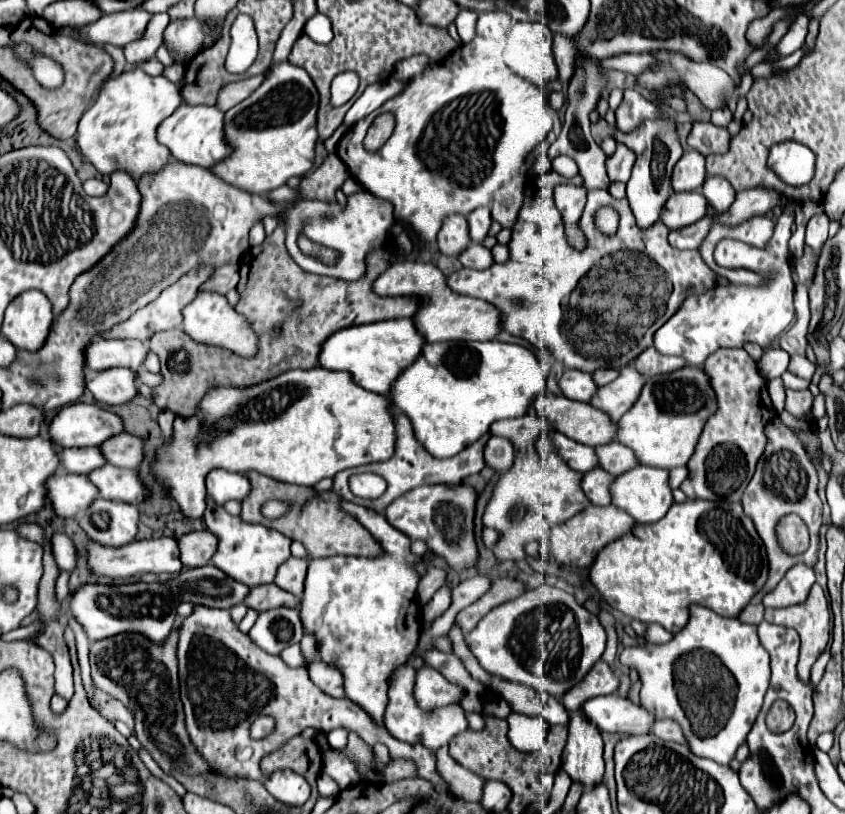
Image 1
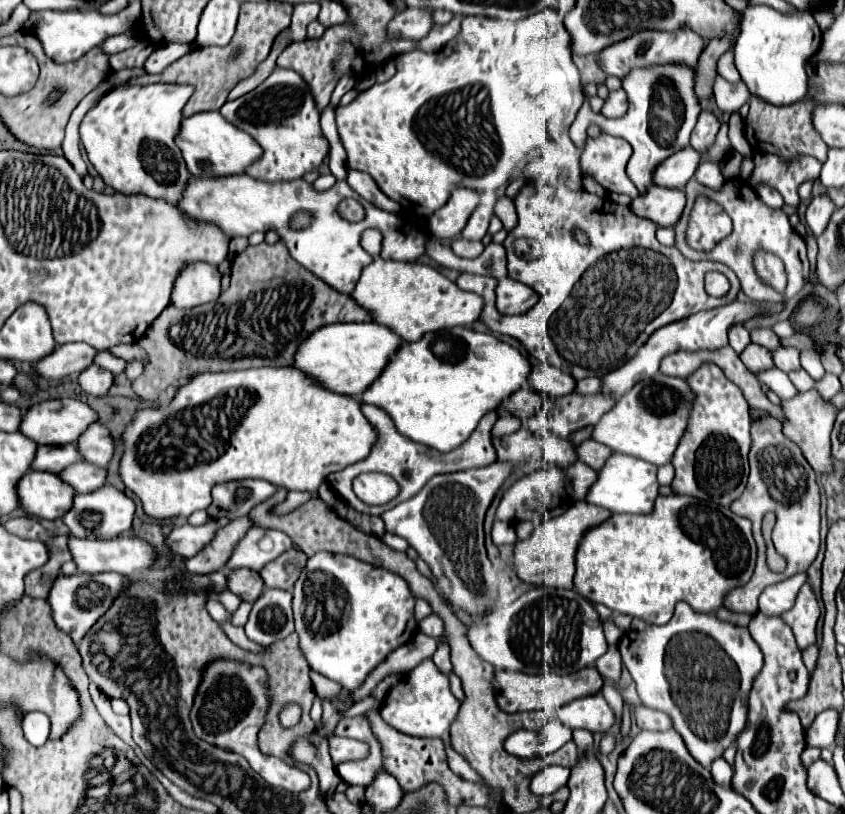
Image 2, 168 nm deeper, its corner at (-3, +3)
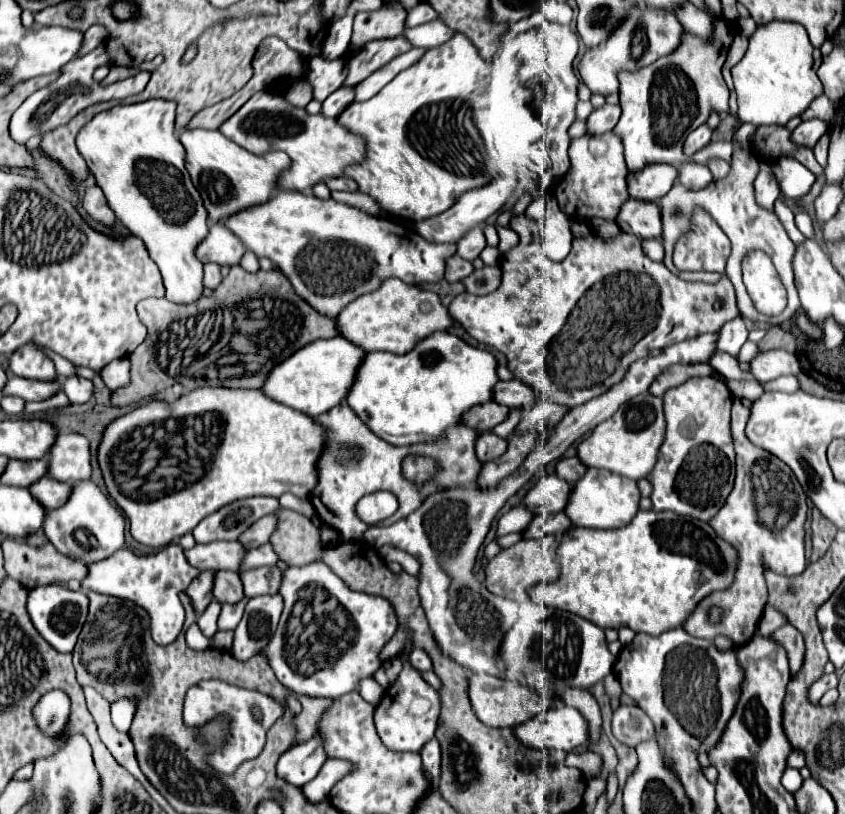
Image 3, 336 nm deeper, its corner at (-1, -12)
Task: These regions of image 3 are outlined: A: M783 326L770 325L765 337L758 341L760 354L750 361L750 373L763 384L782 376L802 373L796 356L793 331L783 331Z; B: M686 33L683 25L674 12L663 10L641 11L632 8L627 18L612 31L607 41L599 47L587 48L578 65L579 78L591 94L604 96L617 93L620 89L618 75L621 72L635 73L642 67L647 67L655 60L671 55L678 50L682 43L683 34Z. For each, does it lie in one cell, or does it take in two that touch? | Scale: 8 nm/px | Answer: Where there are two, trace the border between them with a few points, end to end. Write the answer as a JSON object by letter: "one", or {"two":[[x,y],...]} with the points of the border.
{"A":{"two":[[760,352],[782,347],[795,354]]},"B":"one"}

